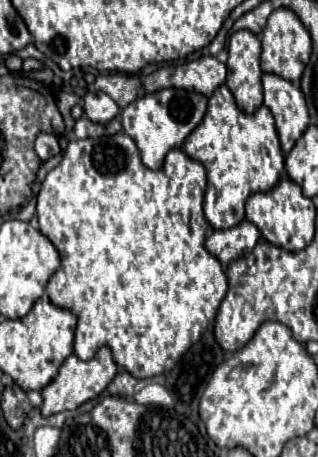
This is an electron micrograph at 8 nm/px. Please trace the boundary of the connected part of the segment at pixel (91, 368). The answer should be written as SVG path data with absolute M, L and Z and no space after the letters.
M101 348L91 360L79 360L77 356L71 354L61 364L59 374L53 378L53 382L41 390L41 396L43 396L41 414L47 418L47 416L57 414L57 412L79 408L81 404L85 404L85 402L93 400L95 396L99 396L109 386L109 382L113 380L115 374L117 374L117 364L113 362L113 356L111 356L109 348Z

